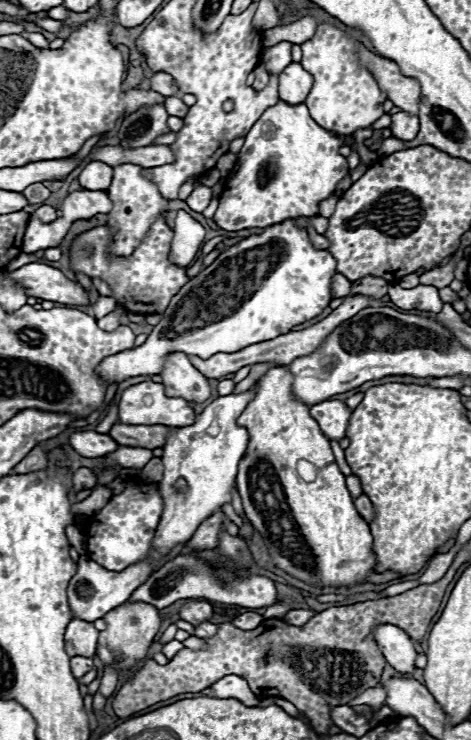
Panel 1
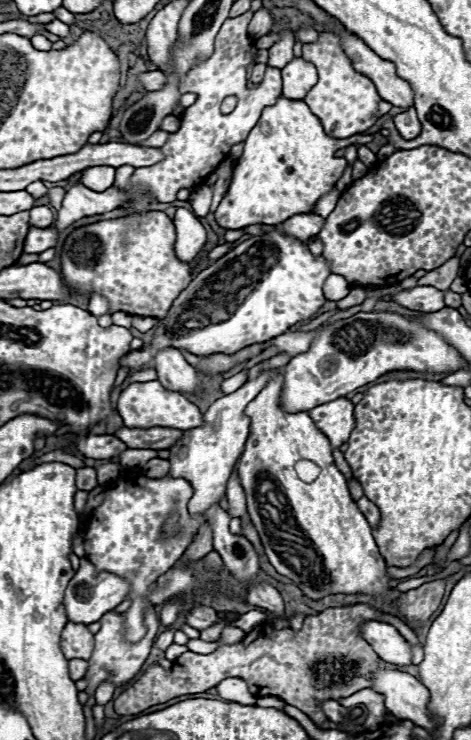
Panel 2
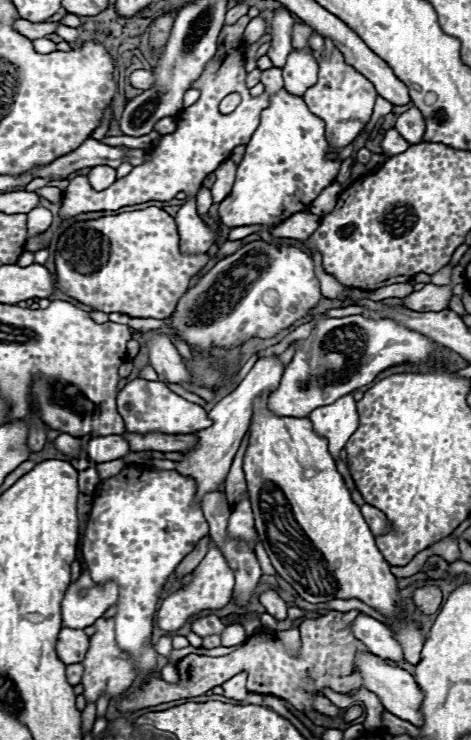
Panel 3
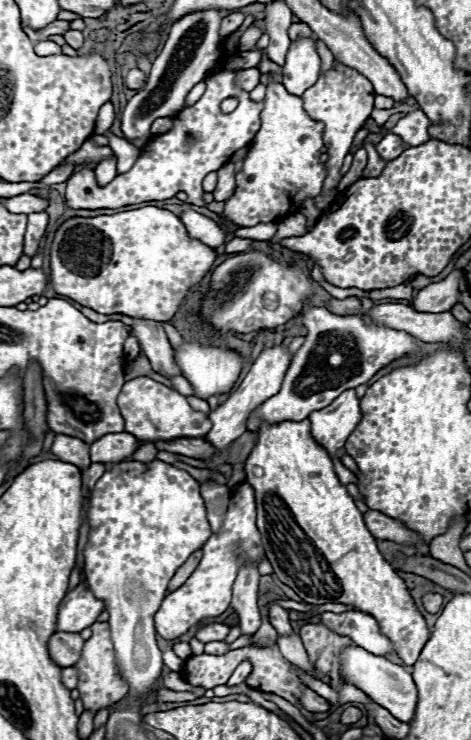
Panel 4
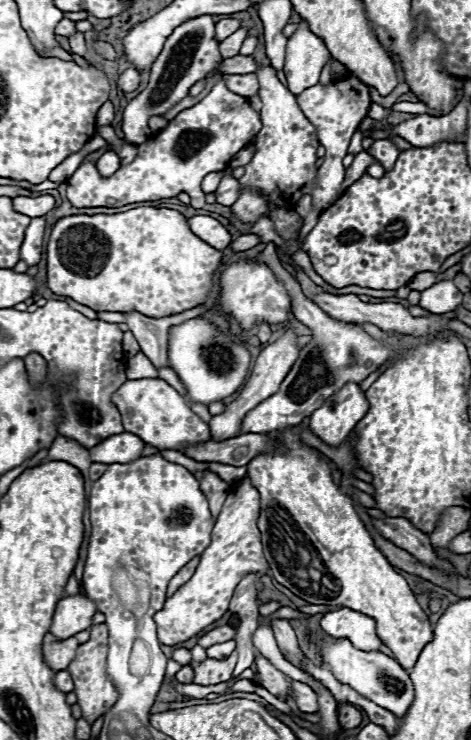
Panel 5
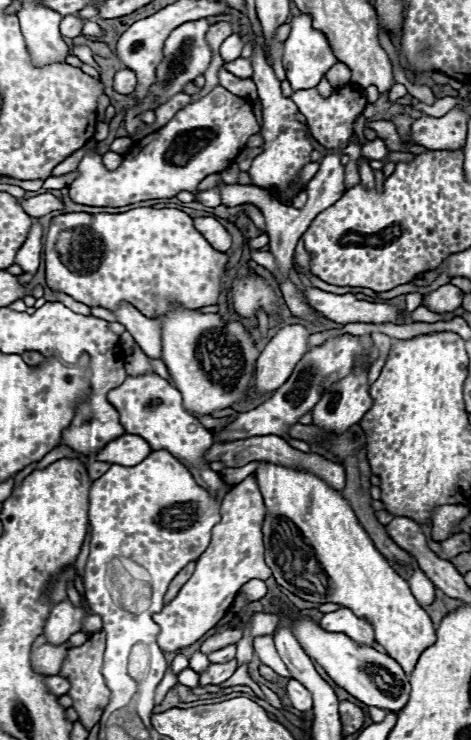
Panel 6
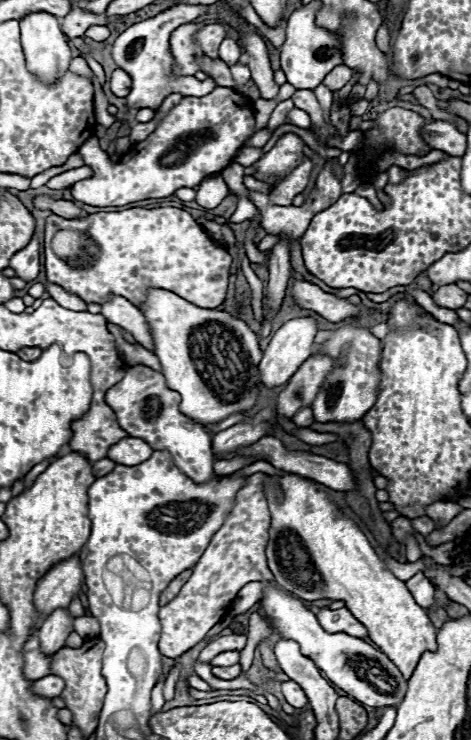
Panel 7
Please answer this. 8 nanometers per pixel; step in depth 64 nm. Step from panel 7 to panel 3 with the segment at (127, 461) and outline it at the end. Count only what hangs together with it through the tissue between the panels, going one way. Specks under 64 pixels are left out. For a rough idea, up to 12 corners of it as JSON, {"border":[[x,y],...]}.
{"border":[[122,434],[92,438],[88,458],[100,462],[124,458],[130,452]]}

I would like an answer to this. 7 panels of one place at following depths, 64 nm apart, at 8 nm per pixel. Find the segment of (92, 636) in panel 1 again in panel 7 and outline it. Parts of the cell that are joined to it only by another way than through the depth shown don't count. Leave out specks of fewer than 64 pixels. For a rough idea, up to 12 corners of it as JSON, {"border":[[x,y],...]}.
{"border":[[38,638],[24,644],[24,678],[50,674],[52,656],[44,656]]}

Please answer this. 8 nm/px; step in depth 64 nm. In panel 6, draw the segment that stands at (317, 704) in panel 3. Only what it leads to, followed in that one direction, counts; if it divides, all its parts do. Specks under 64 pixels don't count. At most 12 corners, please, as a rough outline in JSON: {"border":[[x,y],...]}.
{"border":[[298,680],[286,684],[286,694],[296,710],[312,708],[310,692]]}

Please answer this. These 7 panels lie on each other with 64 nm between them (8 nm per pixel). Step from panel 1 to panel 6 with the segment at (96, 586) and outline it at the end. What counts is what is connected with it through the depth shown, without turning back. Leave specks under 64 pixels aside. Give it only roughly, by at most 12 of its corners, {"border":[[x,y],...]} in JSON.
{"border":[[68,600],[50,610],[44,636],[60,646],[82,620],[90,616],[86,606],[74,608]]}

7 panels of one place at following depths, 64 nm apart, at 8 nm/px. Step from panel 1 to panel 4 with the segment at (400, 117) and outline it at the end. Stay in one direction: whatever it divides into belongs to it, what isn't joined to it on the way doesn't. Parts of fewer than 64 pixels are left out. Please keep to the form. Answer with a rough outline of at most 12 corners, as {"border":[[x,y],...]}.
{"border":[[408,112],[386,133],[400,136],[410,146],[428,138],[428,116]]}

